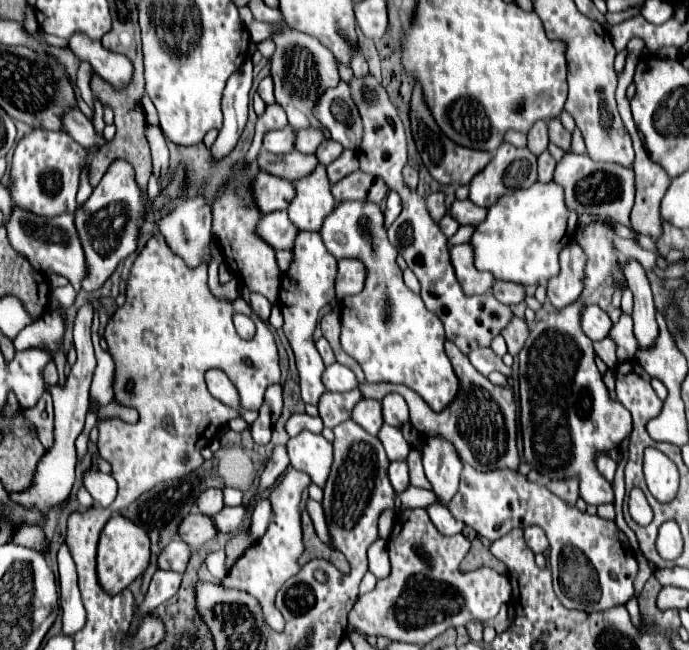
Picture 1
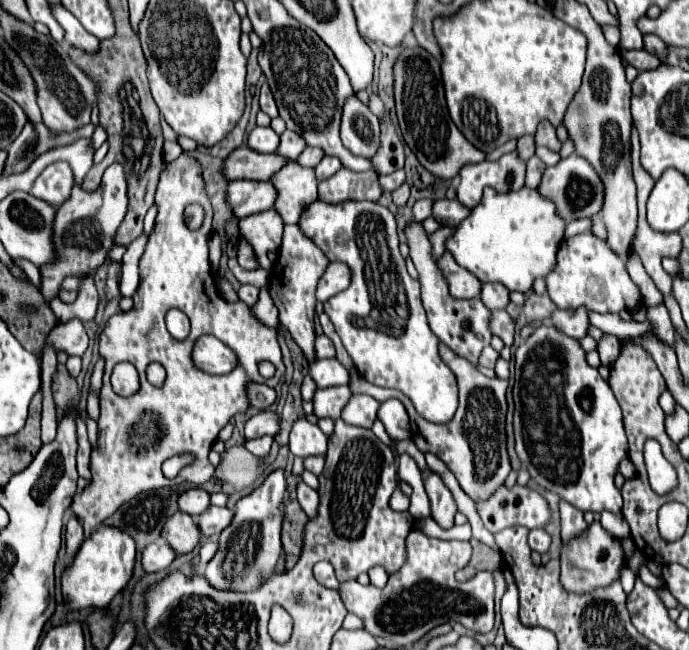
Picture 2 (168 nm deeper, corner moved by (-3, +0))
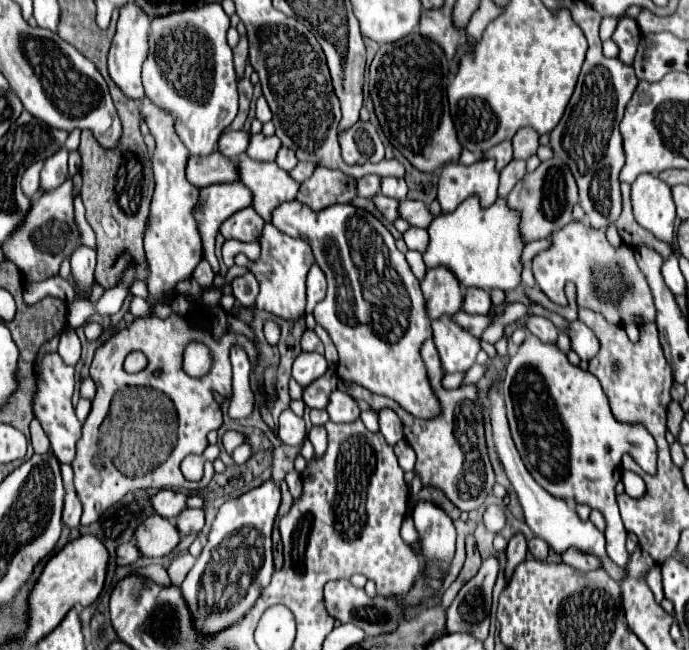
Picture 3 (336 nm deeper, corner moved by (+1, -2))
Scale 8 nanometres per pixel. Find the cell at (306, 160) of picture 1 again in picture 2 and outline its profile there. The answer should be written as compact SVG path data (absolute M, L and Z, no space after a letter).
M240 146L228 154L222 166L226 180L270 180L270 176L284 166L286 158L278 154L260 154Z

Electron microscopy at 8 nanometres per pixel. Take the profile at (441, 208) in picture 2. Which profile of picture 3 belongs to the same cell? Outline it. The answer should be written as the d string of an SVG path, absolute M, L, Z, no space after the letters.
M402 200L400 202L400 216L404 220L408 220L412 226L420 226L420 228L428 228L430 220L434 218L430 214L428 206L418 200Z

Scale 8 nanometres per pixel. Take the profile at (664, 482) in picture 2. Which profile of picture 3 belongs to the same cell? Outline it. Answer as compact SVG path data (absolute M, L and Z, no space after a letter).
M528 336L520 344L518 352L510 358L506 376L502 380L502 396L508 410L512 440L532 478L546 492L558 498L572 500L576 504L586 504L590 508L598 508L606 518L606 552L618 566L626 566L630 556L626 550L628 532L620 520L614 486L620 482L618 480L620 460L624 452L628 452L644 472L656 474L658 456L656 456L656 442L652 440L652 436L644 432L644 426L640 424L618 422L608 408L608 398L604 396L596 376L592 376L588 370L580 366L570 364L566 354L556 344L546 344L542 340L536 340L536 336Z

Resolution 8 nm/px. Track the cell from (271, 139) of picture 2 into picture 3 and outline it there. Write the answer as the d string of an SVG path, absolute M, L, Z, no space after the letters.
M226 130L220 140L218 140L218 150L222 154L226 154L228 158L236 160L240 154L246 154L248 150L248 140L250 140L250 132L234 132L234 130Z

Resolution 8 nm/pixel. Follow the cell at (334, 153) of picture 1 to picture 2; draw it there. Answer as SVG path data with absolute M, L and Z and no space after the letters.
M304 148L302 152L300 152L300 156L296 158L296 162L300 164L300 166L308 166L308 168L314 168L316 166L316 162L320 162L320 158L324 156L324 152L320 150L320 148Z

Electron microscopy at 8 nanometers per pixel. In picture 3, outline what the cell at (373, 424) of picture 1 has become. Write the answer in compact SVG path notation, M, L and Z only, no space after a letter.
M340 390L332 392L326 412L330 414L330 420L338 422L338 424L354 422L356 418L360 418L360 408L358 408L356 400L350 394L340 392Z

